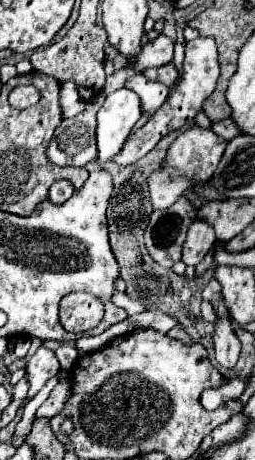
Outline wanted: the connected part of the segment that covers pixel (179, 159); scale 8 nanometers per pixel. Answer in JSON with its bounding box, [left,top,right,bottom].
[147,127,227,209]

